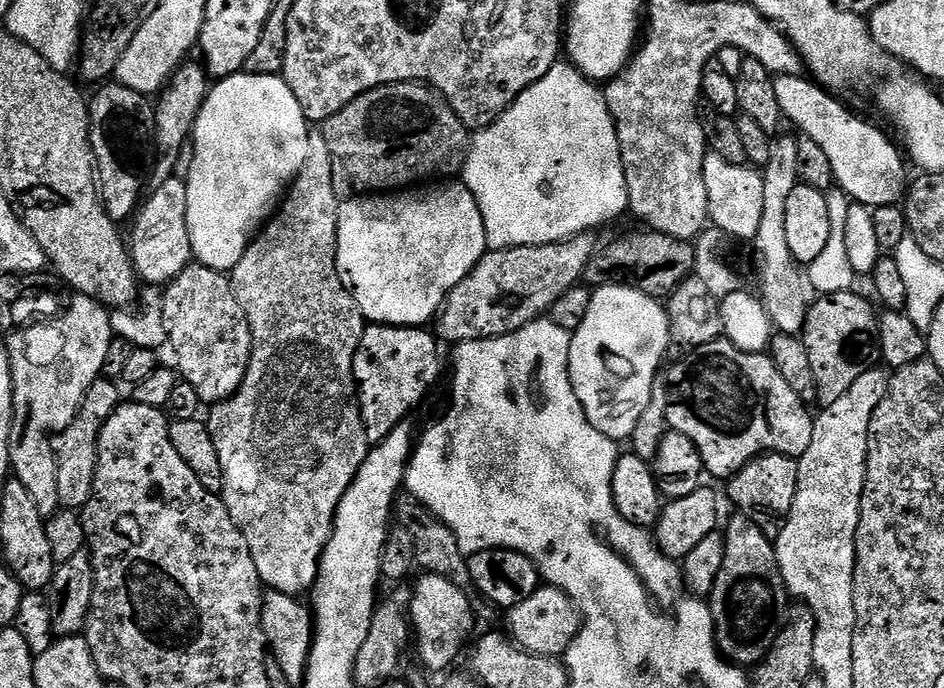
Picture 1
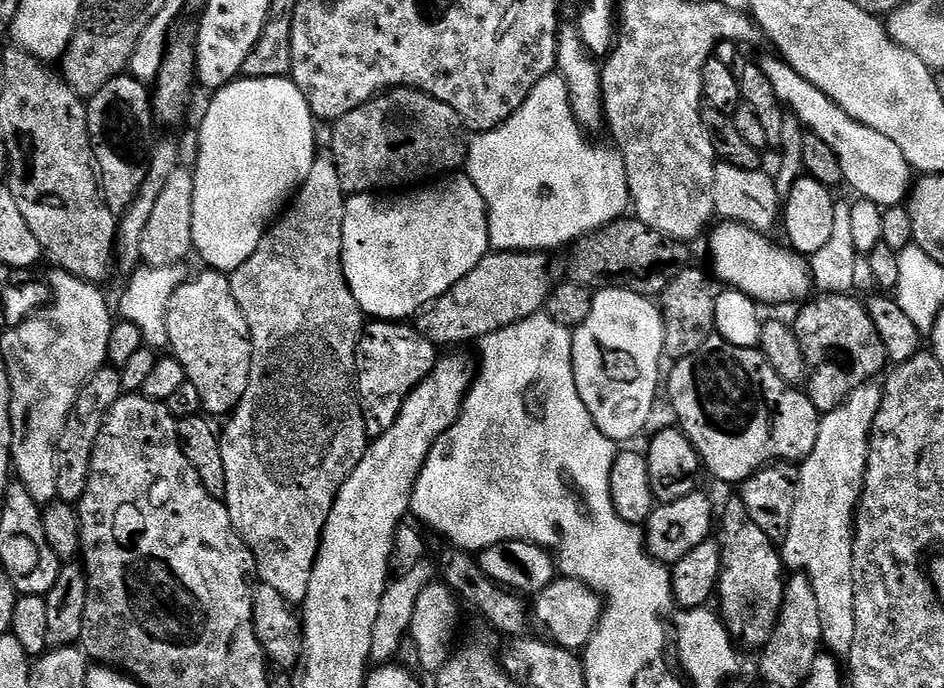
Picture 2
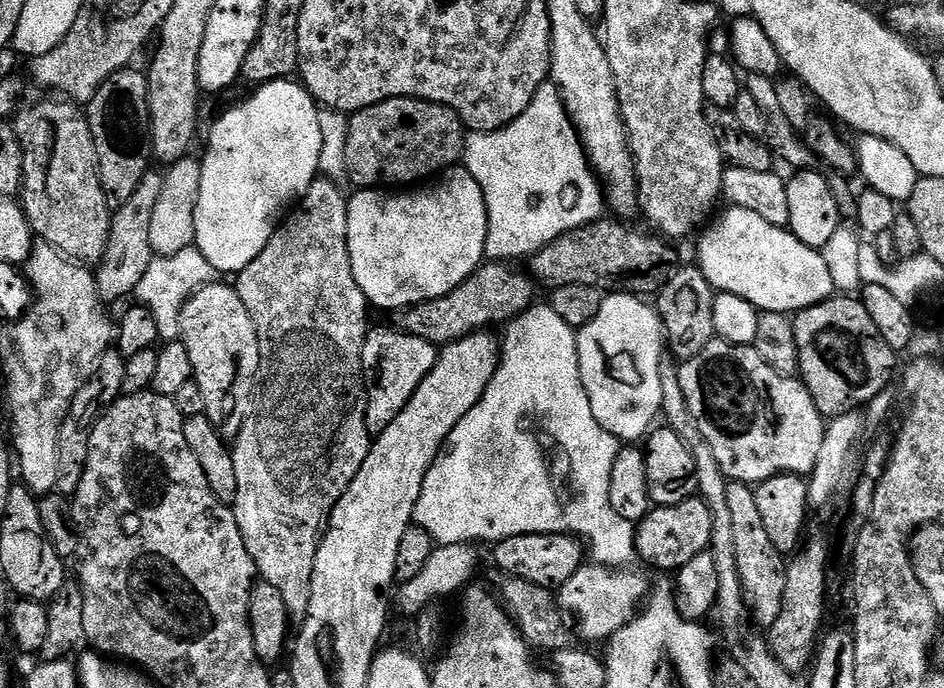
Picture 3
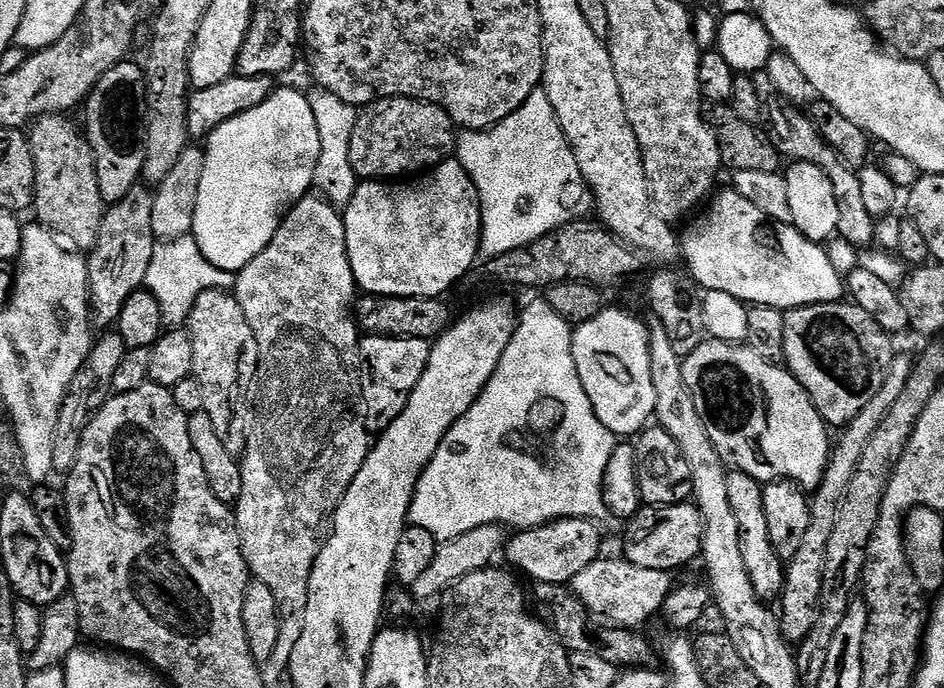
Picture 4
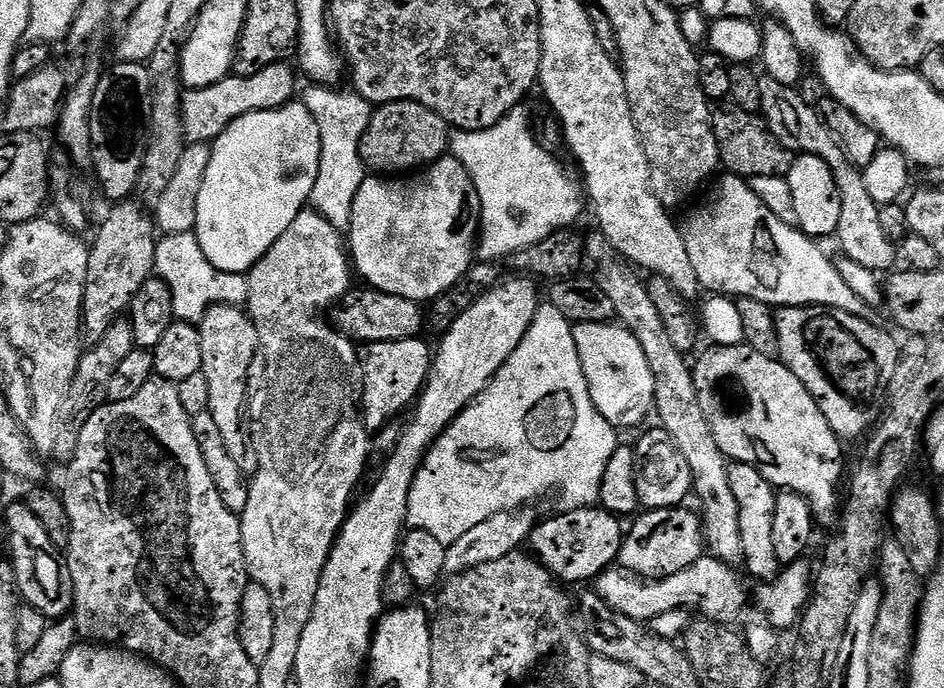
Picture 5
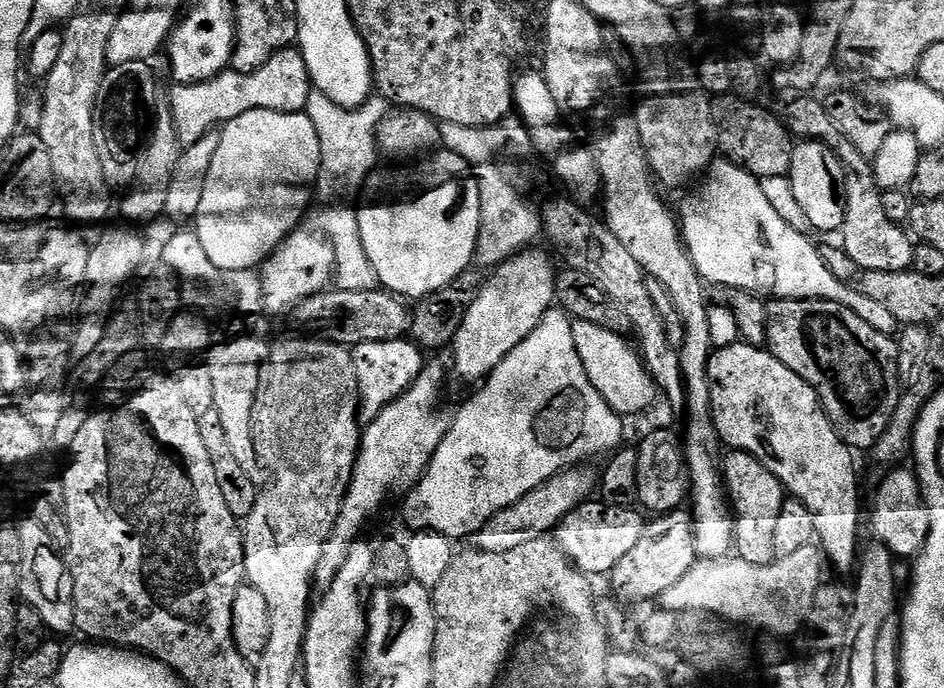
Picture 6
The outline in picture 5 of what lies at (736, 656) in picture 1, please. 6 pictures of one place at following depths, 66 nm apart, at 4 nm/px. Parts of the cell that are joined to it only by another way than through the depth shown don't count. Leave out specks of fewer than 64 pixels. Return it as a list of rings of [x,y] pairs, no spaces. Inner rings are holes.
[[[729,463],[730,491],[734,499],[738,501],[738,526],[742,534],[742,564],[748,567],[752,576],[757,576],[757,581],[767,582],[776,579],[782,571],[782,565],[778,554],[774,554],[774,506],[776,505],[777,489],[754,466],[745,464]]]

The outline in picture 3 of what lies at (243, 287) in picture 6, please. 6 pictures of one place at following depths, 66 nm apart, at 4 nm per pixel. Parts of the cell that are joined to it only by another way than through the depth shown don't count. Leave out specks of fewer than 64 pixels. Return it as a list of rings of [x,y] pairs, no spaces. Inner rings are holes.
[[[193,246],[186,250],[178,250],[176,254],[169,256],[156,256],[146,266],[146,274],[142,274],[142,280],[138,282],[134,296],[139,307],[145,308],[154,318],[154,326],[158,328],[160,340],[172,342],[180,334],[180,311],[184,309],[184,303],[192,297],[192,293],[204,288],[207,284],[215,284],[221,279],[222,274]]]

